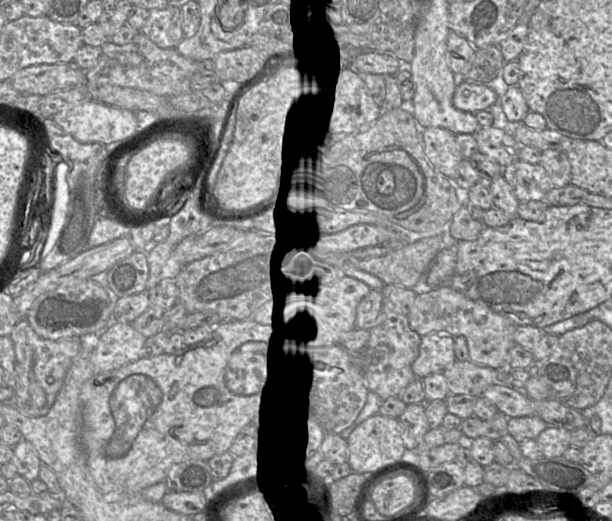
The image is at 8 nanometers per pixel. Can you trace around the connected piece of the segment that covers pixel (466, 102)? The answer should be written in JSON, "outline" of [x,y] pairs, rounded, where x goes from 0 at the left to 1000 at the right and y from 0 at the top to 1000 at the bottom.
{"outline":[[[761,155],[745,165],[740,182],[740,202],[745,209],[773,219],[799,209],[814,192],[815,184],[796,163]]]}

